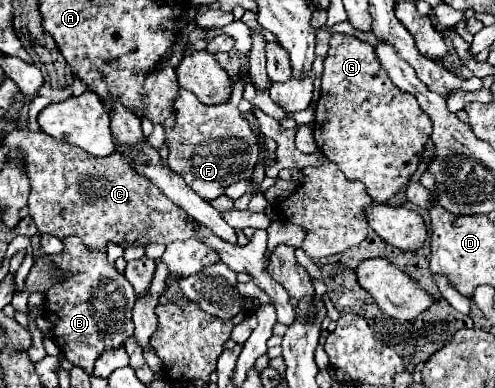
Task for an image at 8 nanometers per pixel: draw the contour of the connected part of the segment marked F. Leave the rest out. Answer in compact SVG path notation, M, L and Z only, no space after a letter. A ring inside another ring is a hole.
M235 79L231 87L231 97L223 105L203 105L191 91L185 89L179 89L179 95L175 99L177 123L167 133L167 163L205 201L223 195L223 191L235 181L251 179L253 167L259 159L257 137L237 109L237 103L241 101L247 83L251 83L251 79Z

